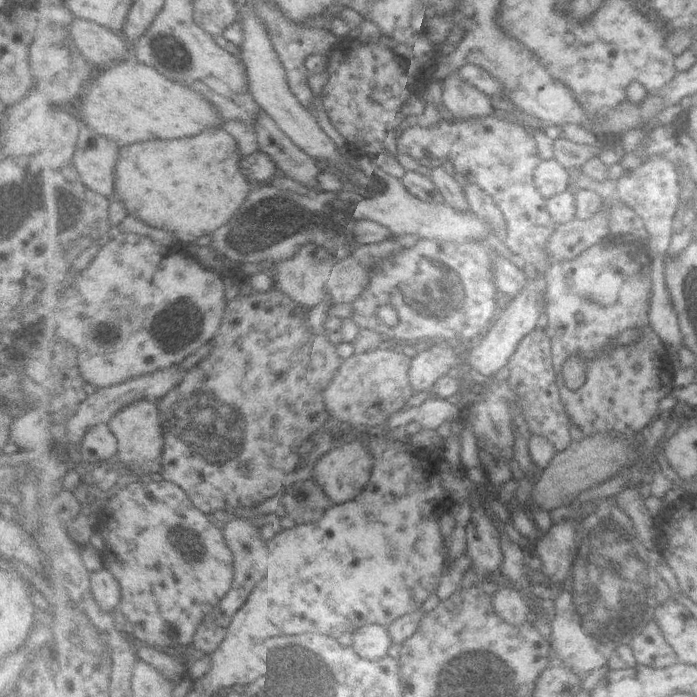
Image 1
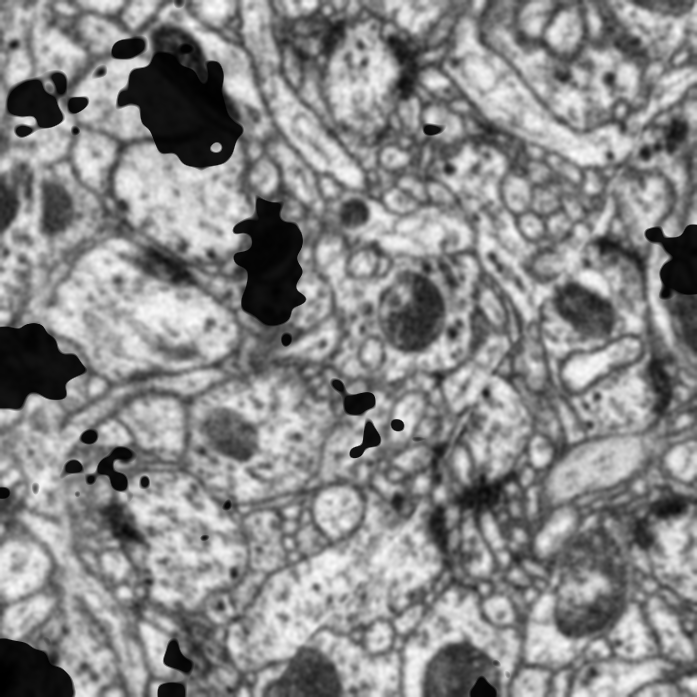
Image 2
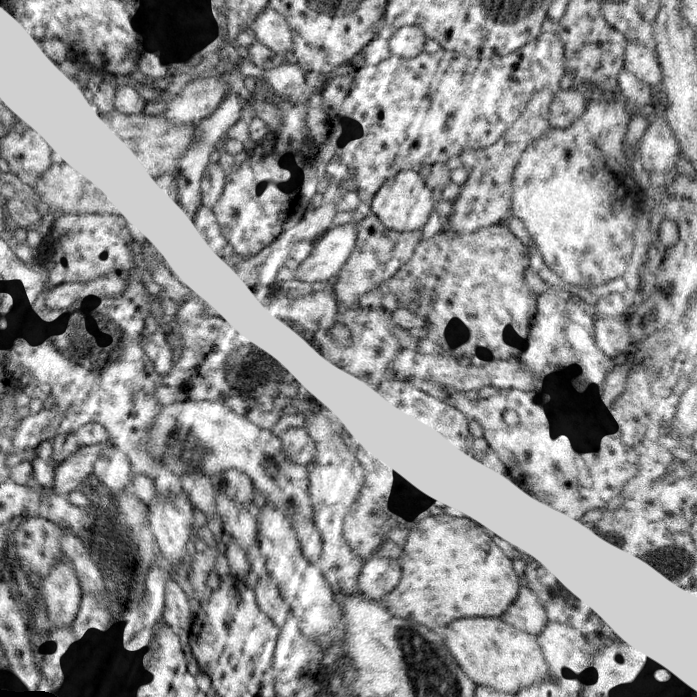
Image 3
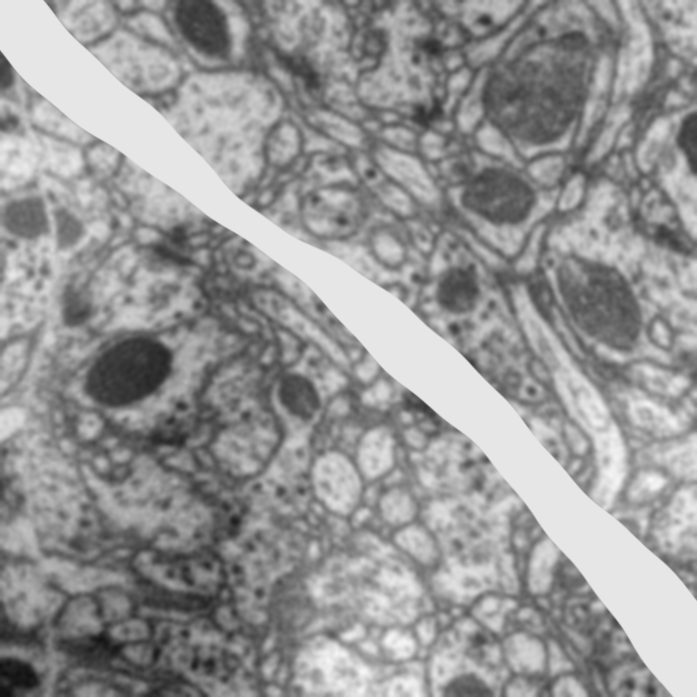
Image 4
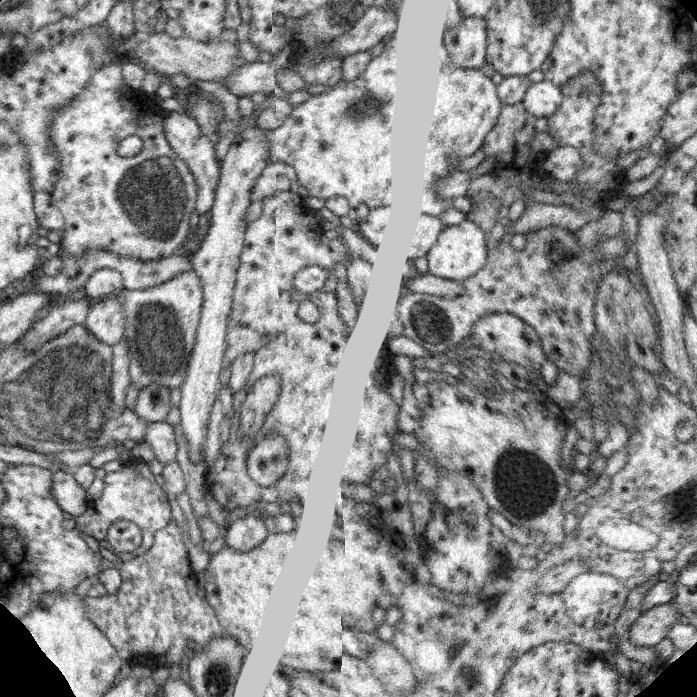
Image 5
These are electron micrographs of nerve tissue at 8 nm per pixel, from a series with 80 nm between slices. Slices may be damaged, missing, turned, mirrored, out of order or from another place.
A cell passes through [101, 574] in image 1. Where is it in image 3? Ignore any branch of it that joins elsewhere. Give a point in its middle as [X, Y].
[658, 148]

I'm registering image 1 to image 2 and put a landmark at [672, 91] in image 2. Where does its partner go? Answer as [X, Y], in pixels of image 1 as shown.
[668, 100]

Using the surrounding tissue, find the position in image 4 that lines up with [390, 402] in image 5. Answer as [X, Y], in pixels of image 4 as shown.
[256, 299]

